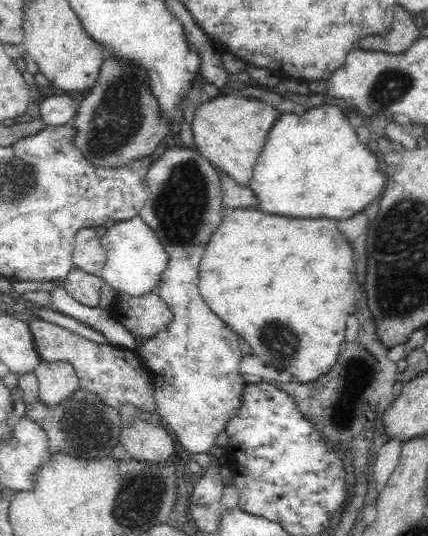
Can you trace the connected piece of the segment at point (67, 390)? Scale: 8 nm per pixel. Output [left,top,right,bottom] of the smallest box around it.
[34,360,79,405]

